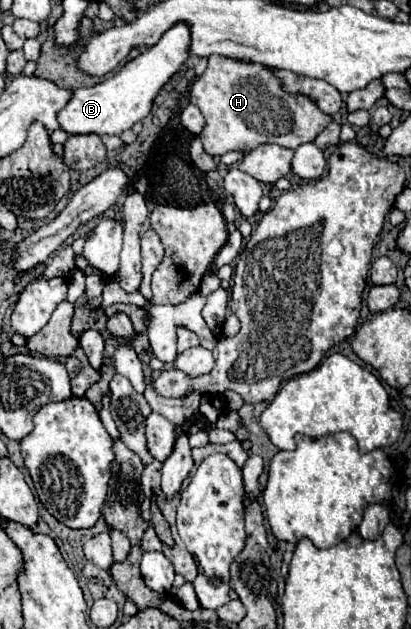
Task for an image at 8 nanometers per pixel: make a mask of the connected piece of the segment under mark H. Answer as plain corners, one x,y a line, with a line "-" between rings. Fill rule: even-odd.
217,54
209,56
207,70
193,82
191,104
205,116
207,124
199,138
205,152
213,158
233,150
247,154
267,142
295,150
301,144
313,142
331,120
331,116
325,116
309,96
289,96
289,92
269,76
267,66
239,62

